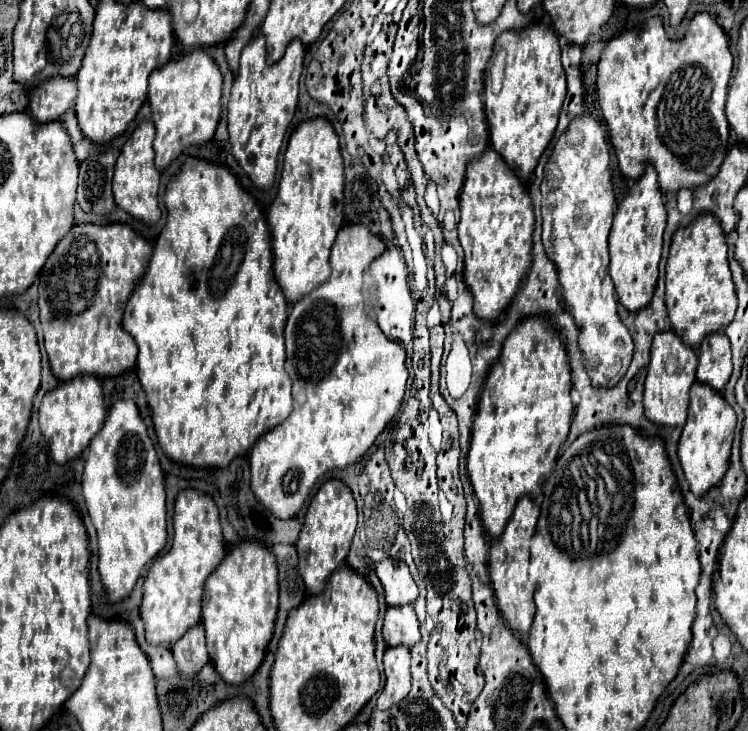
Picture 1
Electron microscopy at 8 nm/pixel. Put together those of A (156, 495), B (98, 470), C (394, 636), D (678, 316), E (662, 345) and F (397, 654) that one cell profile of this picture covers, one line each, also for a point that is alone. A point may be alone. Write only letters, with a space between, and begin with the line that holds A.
A B
C
D
E
F

